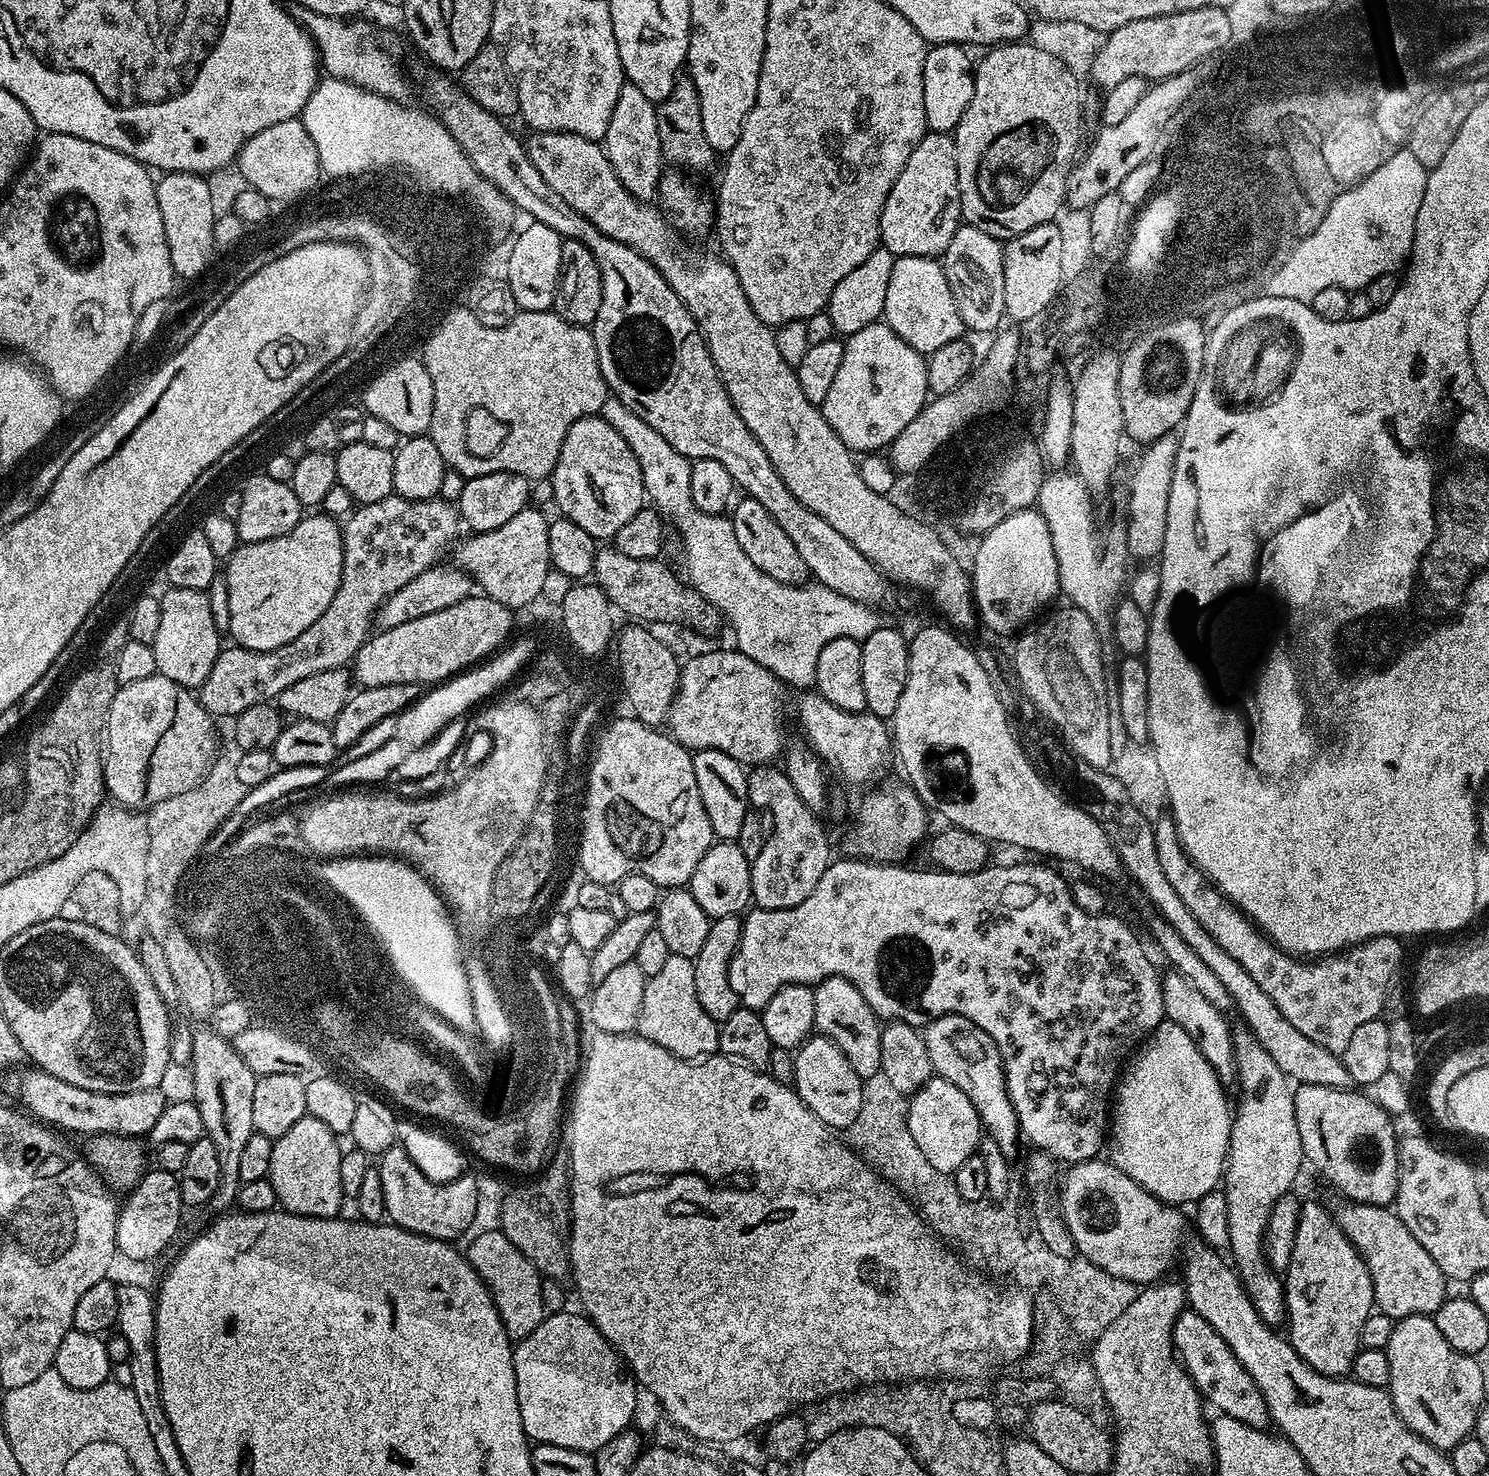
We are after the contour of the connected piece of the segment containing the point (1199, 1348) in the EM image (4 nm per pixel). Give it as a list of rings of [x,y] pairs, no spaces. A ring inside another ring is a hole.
[[[1185,1310],[1180,1313],[1179,1318],[1172,1327],[1172,1347],[1179,1359],[1184,1365],[1185,1372],[1192,1377],[1196,1388],[1200,1391],[1201,1397],[1209,1405],[1213,1404],[1217,1413],[1238,1418],[1251,1428],[1267,1429],[1270,1424],[1268,1407],[1250,1374],[1234,1358],[1234,1350],[1226,1346],[1222,1334],[1202,1318],[1202,1314],[1191,1310]],[[1209,1400],[1209,1401],[1208,1401]]]

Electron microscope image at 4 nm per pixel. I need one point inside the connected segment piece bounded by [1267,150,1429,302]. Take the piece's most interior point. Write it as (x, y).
(1368, 230)

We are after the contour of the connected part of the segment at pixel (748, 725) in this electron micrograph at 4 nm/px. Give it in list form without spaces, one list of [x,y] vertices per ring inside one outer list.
[[[739,650],[704,652],[680,669],[680,685],[668,711],[667,731],[673,740],[689,750],[722,750],[745,766],[768,766],[785,751],[784,732],[780,729],[780,691],[782,685],[775,674],[758,666],[754,658],[746,658]]]

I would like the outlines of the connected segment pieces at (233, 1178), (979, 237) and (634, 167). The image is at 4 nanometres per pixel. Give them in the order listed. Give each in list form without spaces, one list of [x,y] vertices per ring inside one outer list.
[[[210,1033],[192,1034],[192,1093],[191,1099],[198,1106],[202,1114],[204,1131],[207,1139],[214,1142],[218,1150],[220,1163],[220,1181],[218,1190],[210,1202],[213,1213],[223,1214],[237,1203],[241,1179],[238,1174],[238,1162],[246,1141],[252,1137],[254,1131],[254,1086],[256,1075],[242,1062],[233,1041],[227,1035]]]
[[[961,223],[956,229],[950,246],[942,254],[942,267],[954,306],[962,318],[965,329],[971,332],[995,333],[1005,323],[1006,297],[1002,282],[1002,262],[1004,261],[1004,244],[990,234],[978,230],[973,224]]]
[[[627,82],[622,86],[618,102],[614,106],[614,114],[610,114],[610,126],[606,126],[602,147],[610,166],[614,166],[614,174],[618,174],[618,182],[626,186],[630,195],[641,198],[657,195],[666,161],[658,138],[656,104],[646,98],[646,94],[638,90],[638,86]]]

